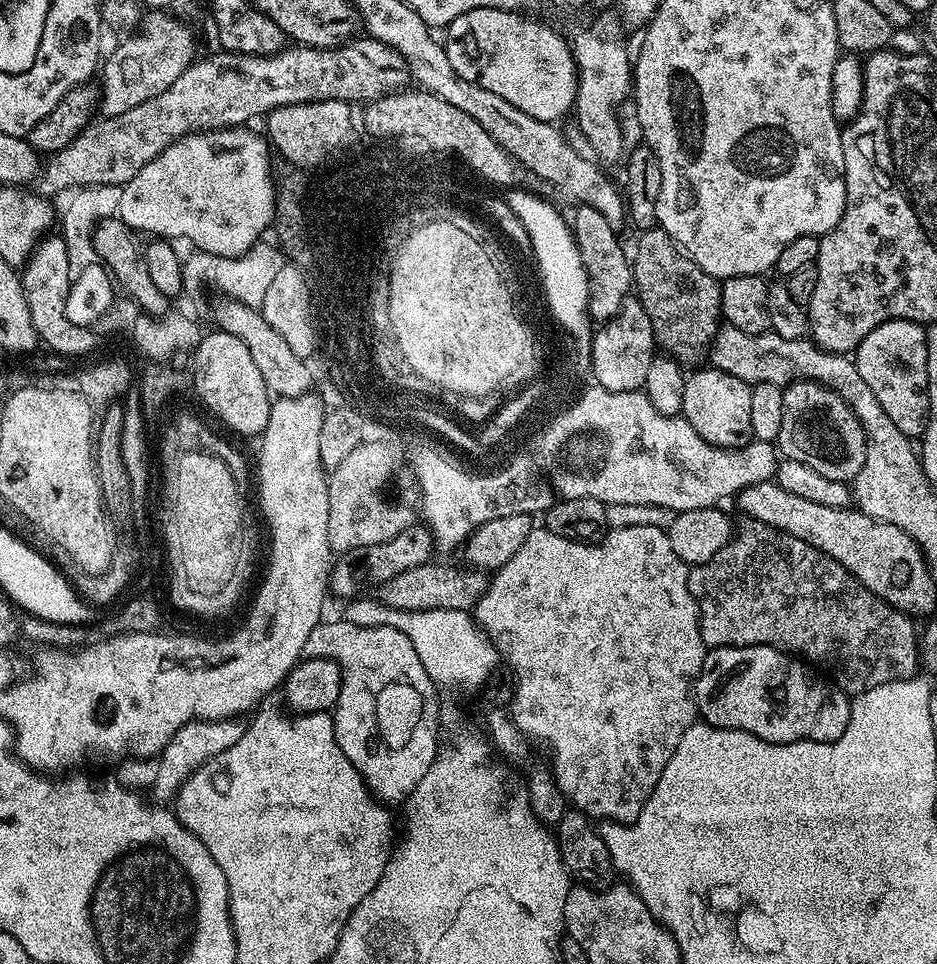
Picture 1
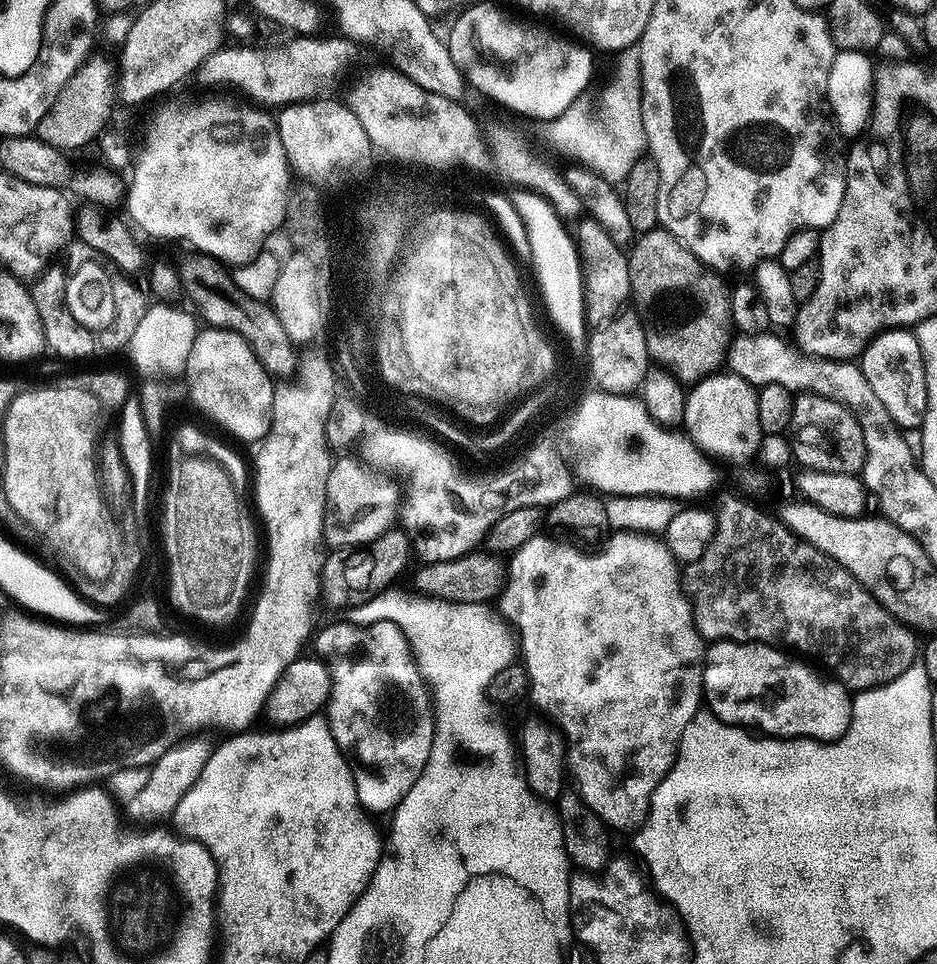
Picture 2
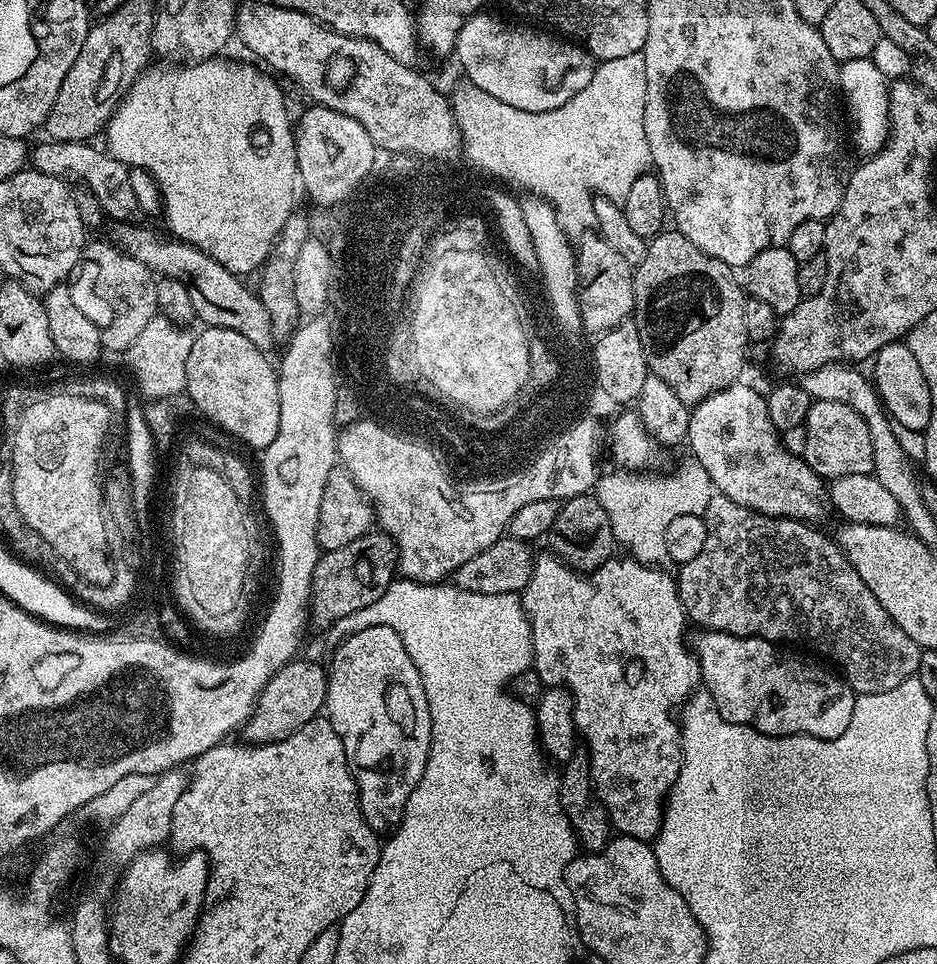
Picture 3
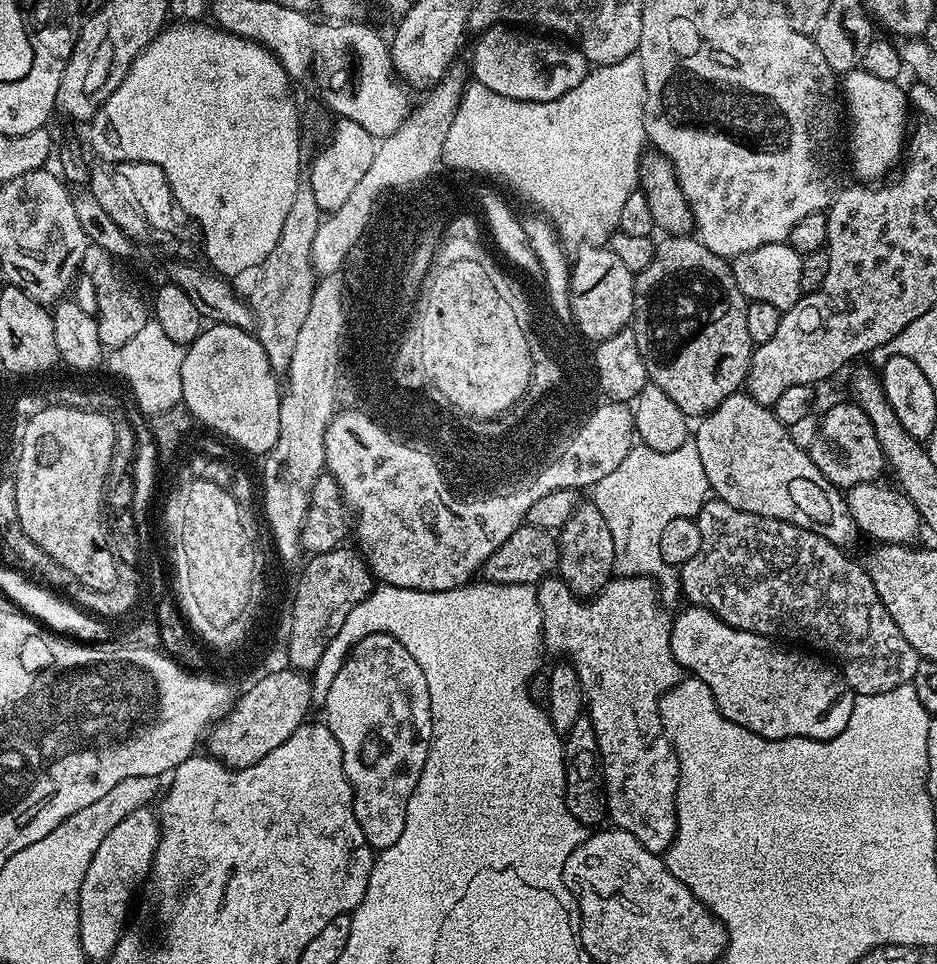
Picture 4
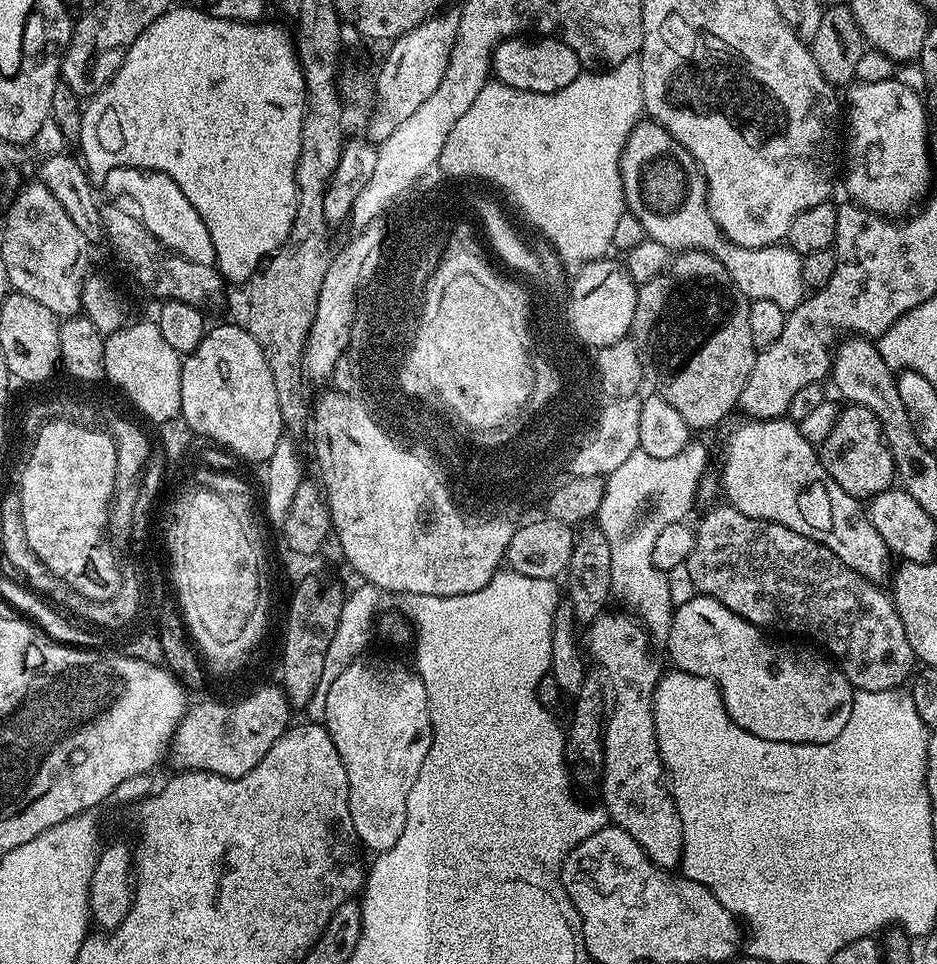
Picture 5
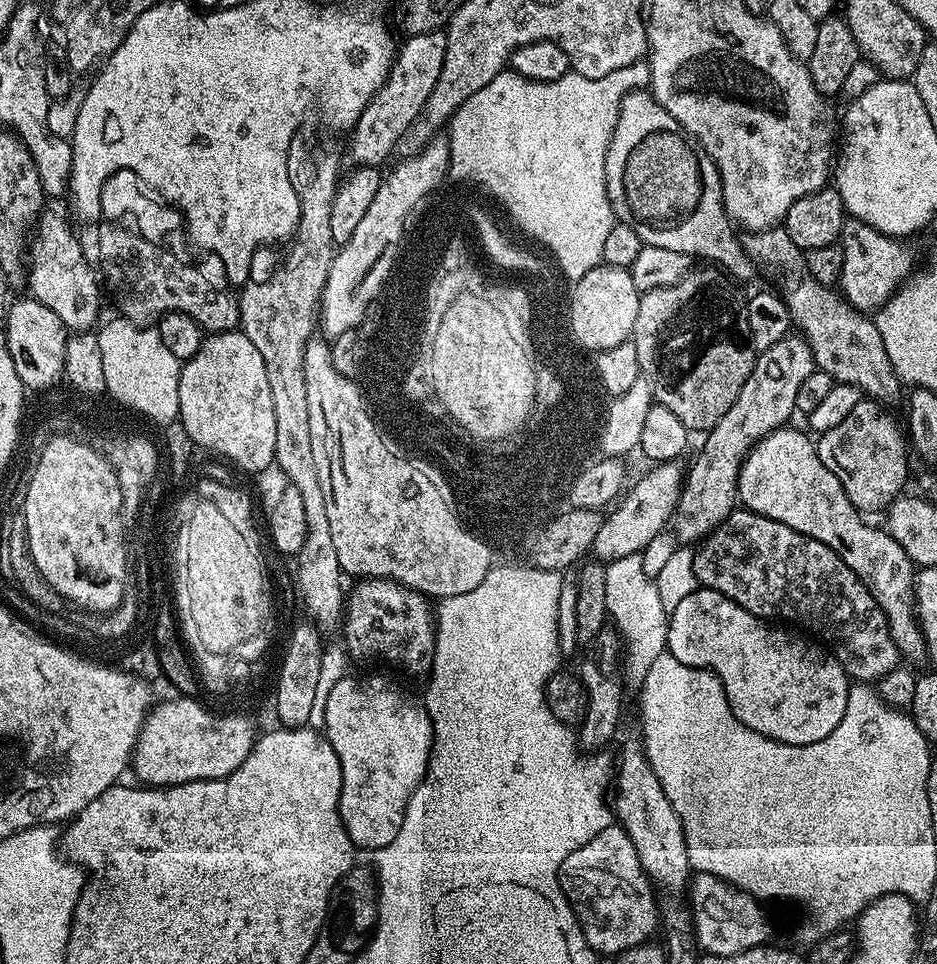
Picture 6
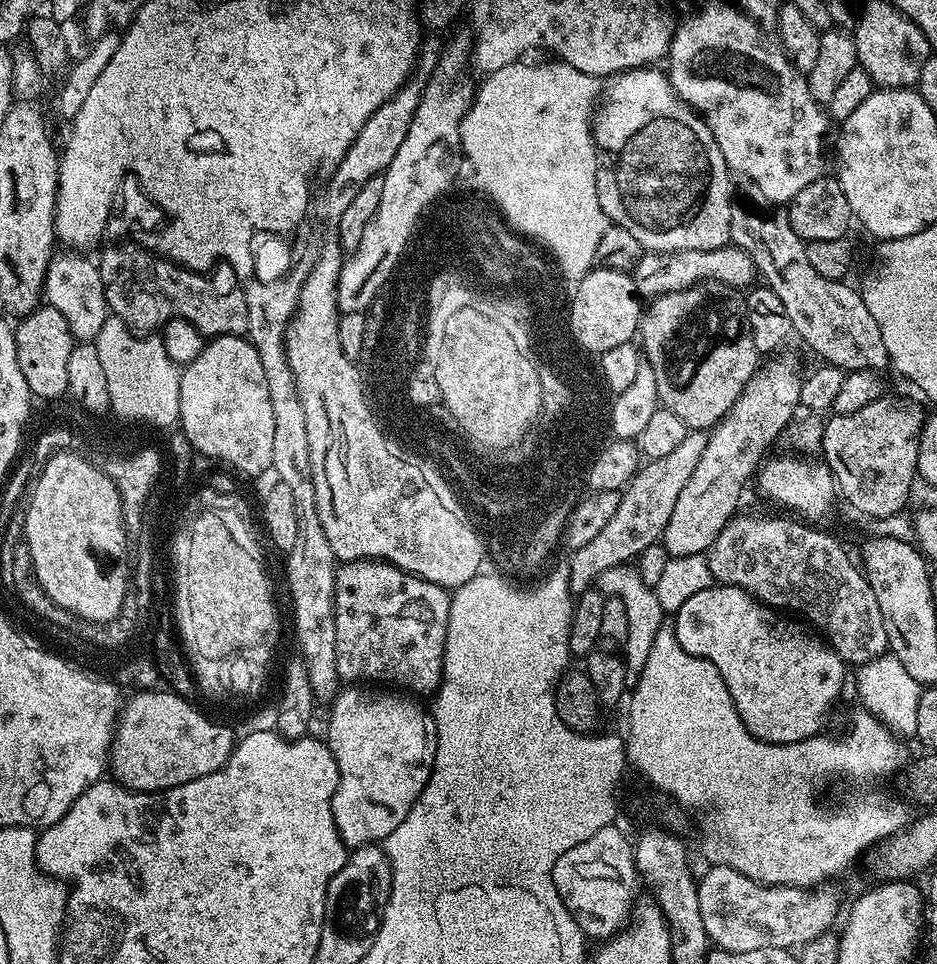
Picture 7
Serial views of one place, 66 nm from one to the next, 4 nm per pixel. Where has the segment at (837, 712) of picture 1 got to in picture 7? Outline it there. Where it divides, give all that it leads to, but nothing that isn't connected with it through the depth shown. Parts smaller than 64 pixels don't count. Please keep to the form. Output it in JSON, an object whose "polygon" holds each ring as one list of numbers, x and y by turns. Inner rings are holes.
{"polygon":[[722,583,712,587,716,588,689,591,681,608,674,613,674,631,682,648,708,660,718,670,718,674,722,674,722,682,726,682,726,690,730,690,730,698,738,710,740,721,759,740,765,740,768,744,793,744,817,735,823,729,820,727,824,724,828,707,844,688,846,665,836,649,807,627,799,628,783,620,780,617,783,615,757,600,747,588]]}

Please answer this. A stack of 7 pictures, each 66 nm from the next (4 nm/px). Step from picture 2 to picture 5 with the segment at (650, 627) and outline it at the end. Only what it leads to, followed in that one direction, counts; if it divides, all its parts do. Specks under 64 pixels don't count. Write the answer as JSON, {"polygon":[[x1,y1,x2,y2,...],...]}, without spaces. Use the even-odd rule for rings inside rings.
{"polygon":[[613,610,604,611,604,613,601,614,599,618,592,621,591,624,587,625,587,627,585,627,582,632,583,651,587,653,589,657,591,657,590,655,592,655,593,658,596,659,597,662,600,663,602,667,604,667,605,673,603,672,603,675,606,677,606,680,607,680,606,675,608,675,608,680,610,683,612,683,612,692,610,688,610,707,607,709,606,719,604,722,604,774,602,777,602,789,604,788,604,801,602,801,602,807,604,811,608,813,609,821,611,821,611,823,615,825,615,827,621,828,622,830,626,830,626,834,630,834,630,838,634,838,634,842,638,842,638,846,642,846,642,850,644,851,644,853,646,853,646,855,649,856,649,858,653,860,653,862,657,864,658,867,663,868,665,870,672,870,672,869,675,869,677,865,679,865,680,855,682,854,682,850,684,849,684,827,682,826,682,822,680,821,680,815,678,814,678,810,676,809,676,799,674,799,672,796,670,780,669,780,669,777,666,775,664,759,660,757,660,751,658,750,658,742,656,741,656,731,654,730,654,714,652,713,652,695,654,694,654,690,656,689,656,683,660,681,660,677,662,675,662,667,660,668,659,662,656,661,654,657,652,657,653,645,650,643,650,635,647,629,644,627,644,625,642,625,640,620,638,620,635,615,629,614,627,611,624,611,624,610,621,610,622,612,612,612,612,611]]}

